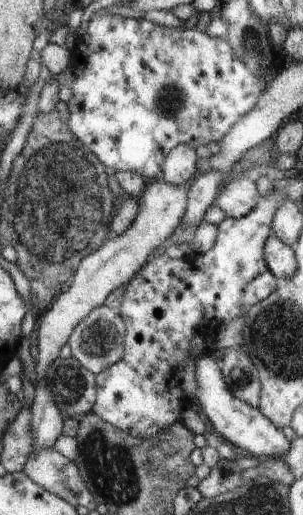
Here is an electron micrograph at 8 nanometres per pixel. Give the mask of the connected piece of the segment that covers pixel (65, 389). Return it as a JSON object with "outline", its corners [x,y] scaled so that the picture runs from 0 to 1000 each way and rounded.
{"outline":[[[191,693],[152,717],[149,744],[175,765],[178,781],[195,792],[208,816],[224,810],[264,812],[307,796],[320,773],[314,728],[277,715],[244,693],[221,697]]]}

